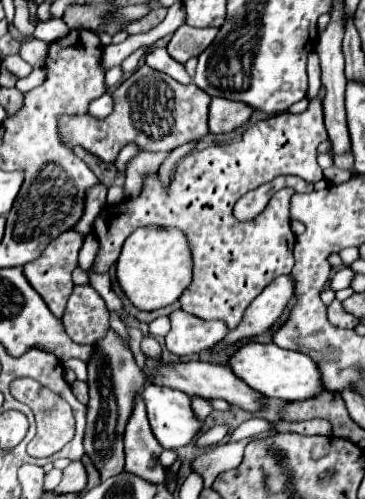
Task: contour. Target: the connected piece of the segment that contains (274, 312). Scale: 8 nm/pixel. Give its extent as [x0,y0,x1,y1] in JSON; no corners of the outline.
[211,275,295,353]

